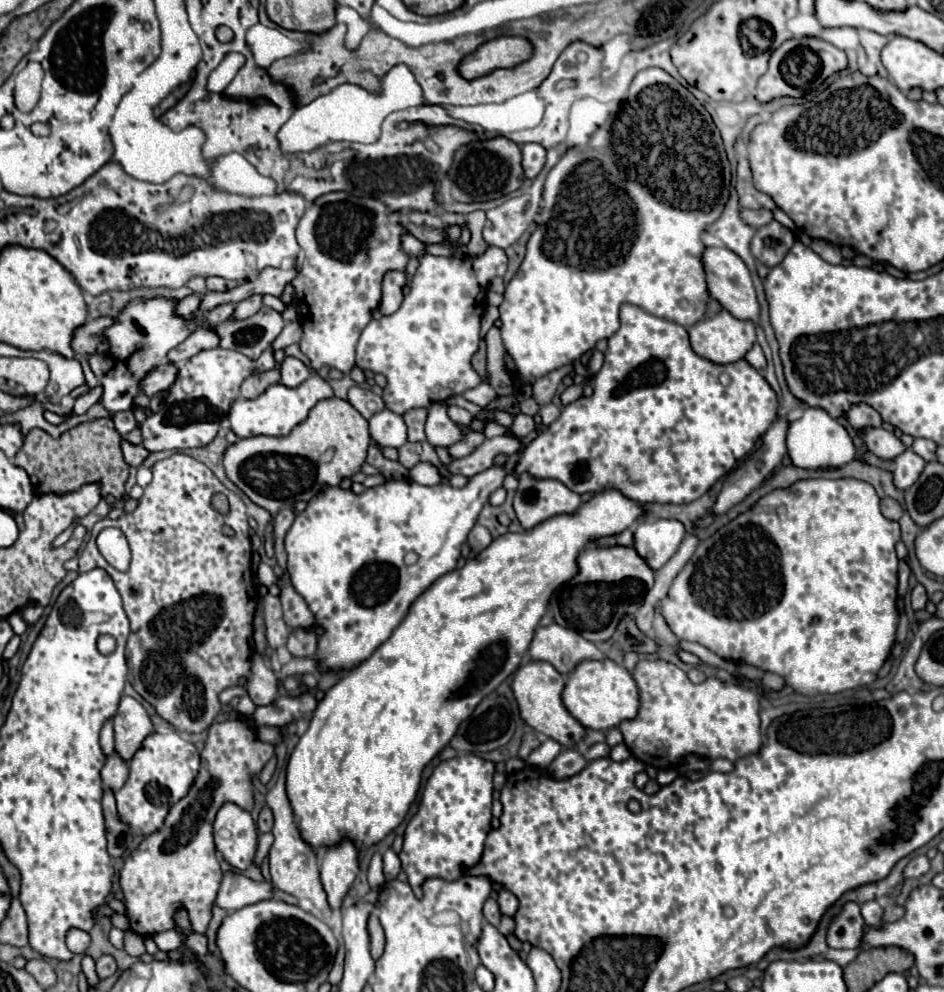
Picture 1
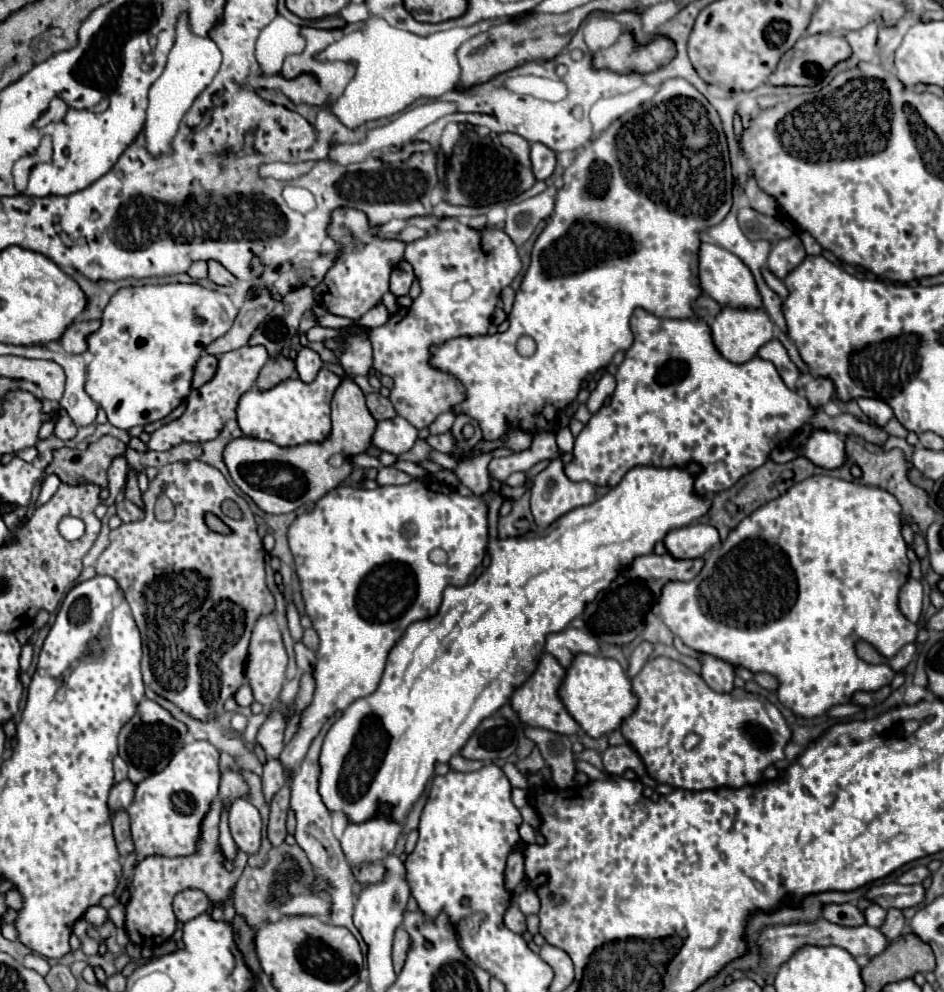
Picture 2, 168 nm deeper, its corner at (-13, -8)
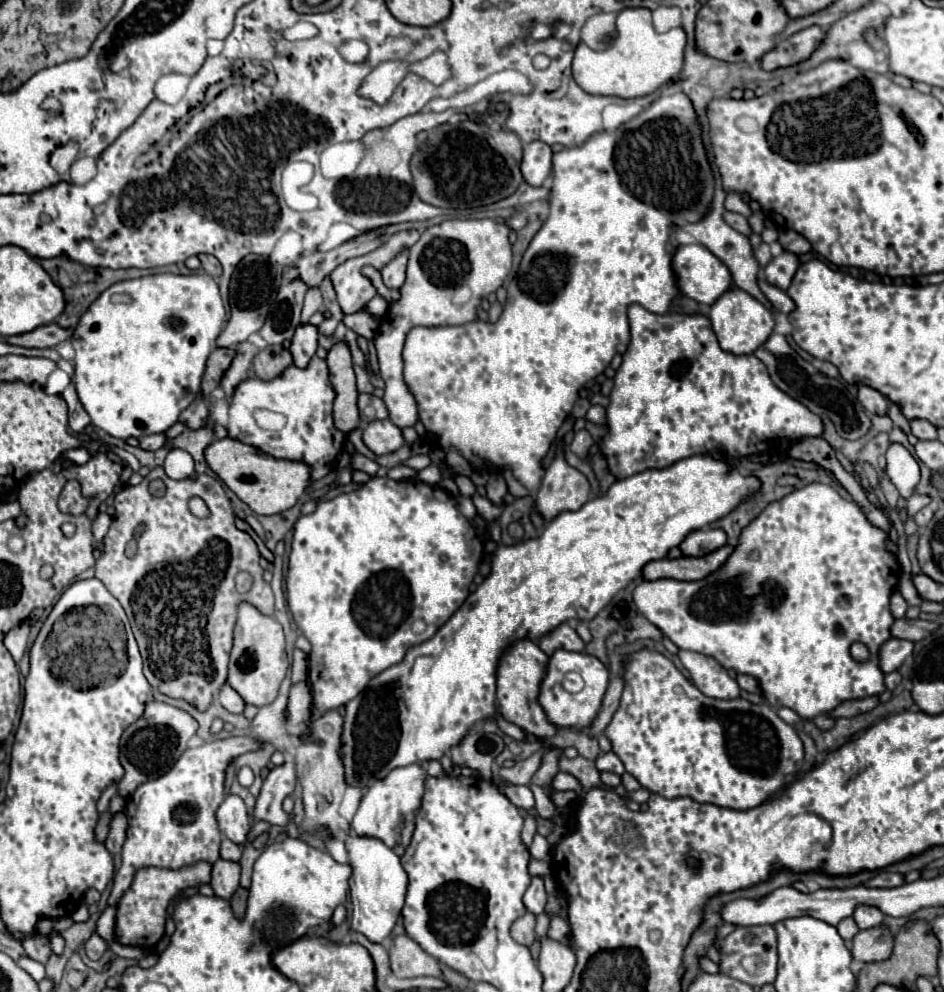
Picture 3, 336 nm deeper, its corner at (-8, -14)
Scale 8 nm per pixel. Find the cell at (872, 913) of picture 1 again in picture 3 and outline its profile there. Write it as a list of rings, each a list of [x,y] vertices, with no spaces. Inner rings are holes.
[[[859,904],[859,906],[855,908],[855,912],[853,912],[853,920],[857,922],[857,926],[859,926],[861,930],[879,926],[879,924],[883,922],[883,918],[885,918],[885,914],[883,914],[879,908],[867,906],[867,904]]]

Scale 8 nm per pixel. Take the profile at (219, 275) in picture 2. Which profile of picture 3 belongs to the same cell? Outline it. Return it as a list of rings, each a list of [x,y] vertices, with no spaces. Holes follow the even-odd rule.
[[[201,254],[199,260],[201,260],[201,266],[203,266],[203,270],[205,270],[207,274],[211,274],[213,278],[219,278],[219,276],[221,276],[221,264],[219,264],[219,260],[217,260],[215,256],[211,256],[211,254]]]

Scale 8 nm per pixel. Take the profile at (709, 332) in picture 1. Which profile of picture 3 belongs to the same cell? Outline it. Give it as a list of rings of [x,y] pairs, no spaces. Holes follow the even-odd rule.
[[[737,286],[729,288],[709,308],[709,318],[711,318],[713,330],[717,334],[719,346],[727,352],[733,352],[733,354],[751,354],[751,352],[755,352],[757,346],[761,346],[765,342],[765,338],[769,338],[769,334],[773,332],[773,326],[775,326],[773,314],[759,300],[755,300],[751,294],[747,294],[745,290],[741,290]]]

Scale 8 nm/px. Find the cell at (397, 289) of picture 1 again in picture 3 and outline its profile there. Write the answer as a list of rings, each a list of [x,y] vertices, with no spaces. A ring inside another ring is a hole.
[[[403,250],[381,268],[381,276],[383,276],[383,282],[387,288],[401,288],[403,286],[405,270],[407,270],[407,258],[409,258],[409,252]]]

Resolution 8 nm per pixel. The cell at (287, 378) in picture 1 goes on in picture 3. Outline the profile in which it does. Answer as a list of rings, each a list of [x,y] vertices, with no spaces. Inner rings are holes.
[[[299,324],[295,330],[295,336],[291,340],[291,354],[293,354],[293,362],[295,366],[307,366],[311,356],[317,350],[317,338],[319,338],[319,330],[313,324]]]

